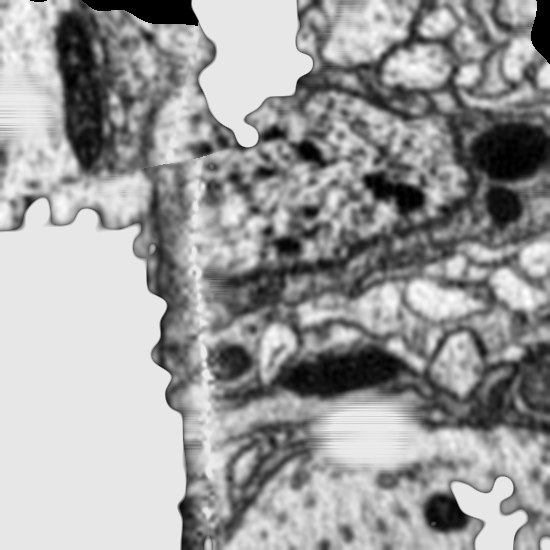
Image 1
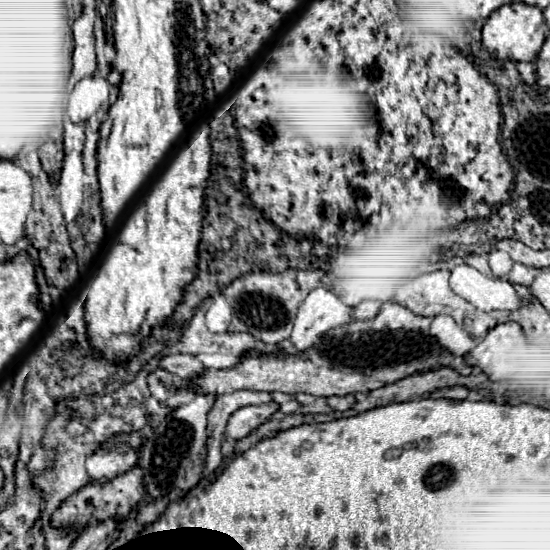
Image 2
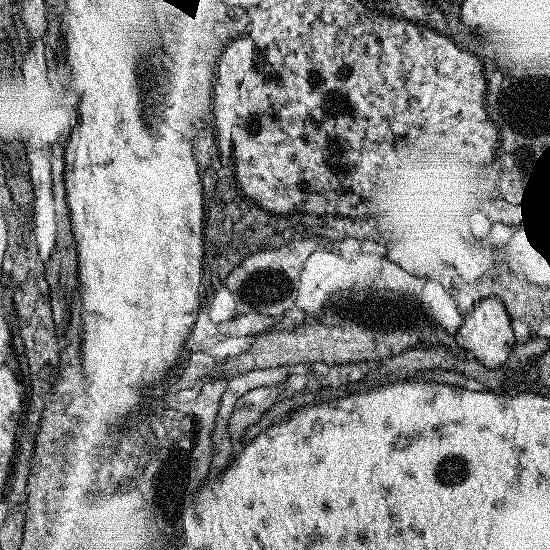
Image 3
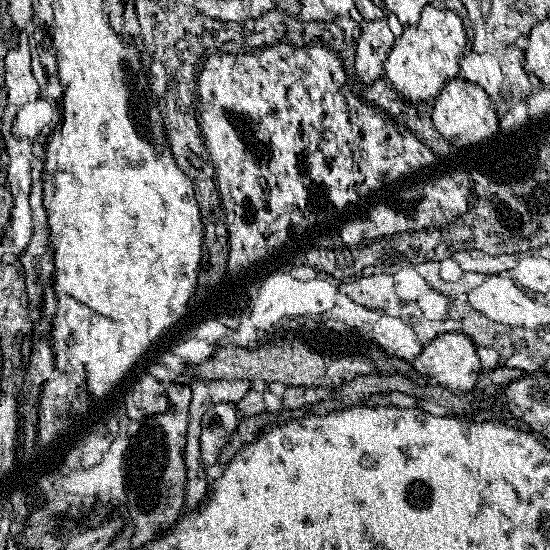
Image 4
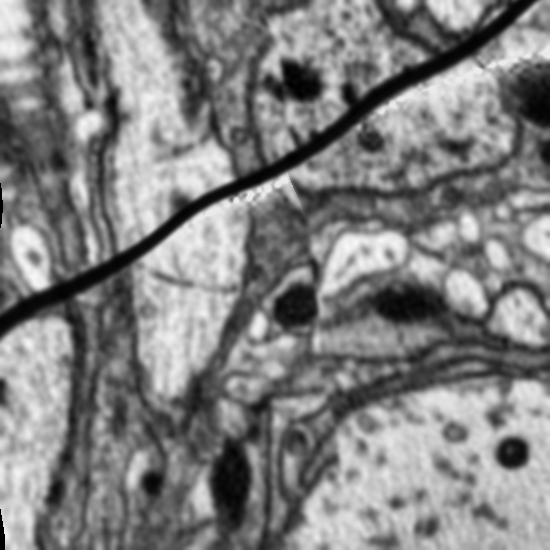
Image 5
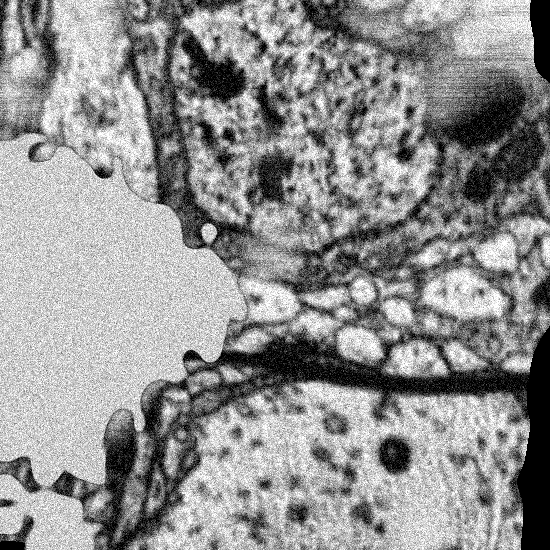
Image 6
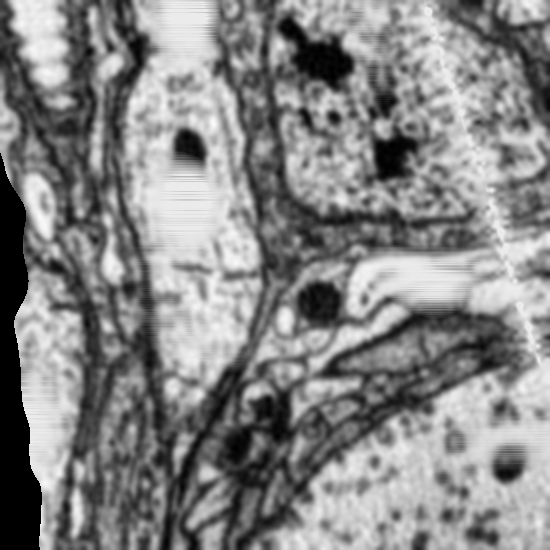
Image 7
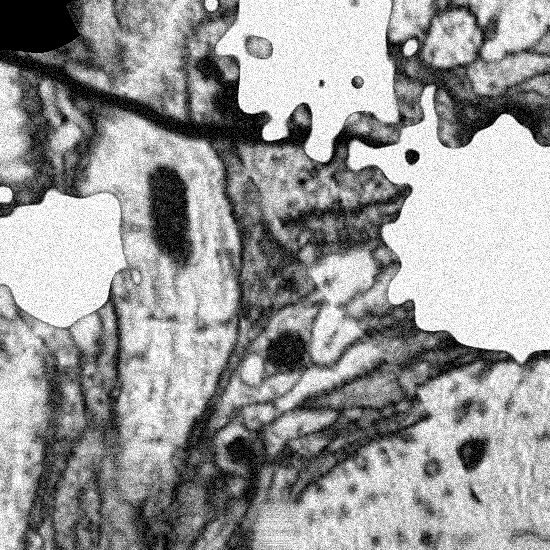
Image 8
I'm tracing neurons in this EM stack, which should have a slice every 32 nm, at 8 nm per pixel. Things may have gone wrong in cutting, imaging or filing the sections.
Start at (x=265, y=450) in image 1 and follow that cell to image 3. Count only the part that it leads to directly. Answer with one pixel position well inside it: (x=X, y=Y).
(x=249, y=408)

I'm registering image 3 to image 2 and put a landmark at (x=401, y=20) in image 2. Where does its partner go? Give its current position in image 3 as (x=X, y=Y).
(x=368, y=17)

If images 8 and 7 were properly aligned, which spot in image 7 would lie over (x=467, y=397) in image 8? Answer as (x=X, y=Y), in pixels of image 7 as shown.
(x=499, y=400)

